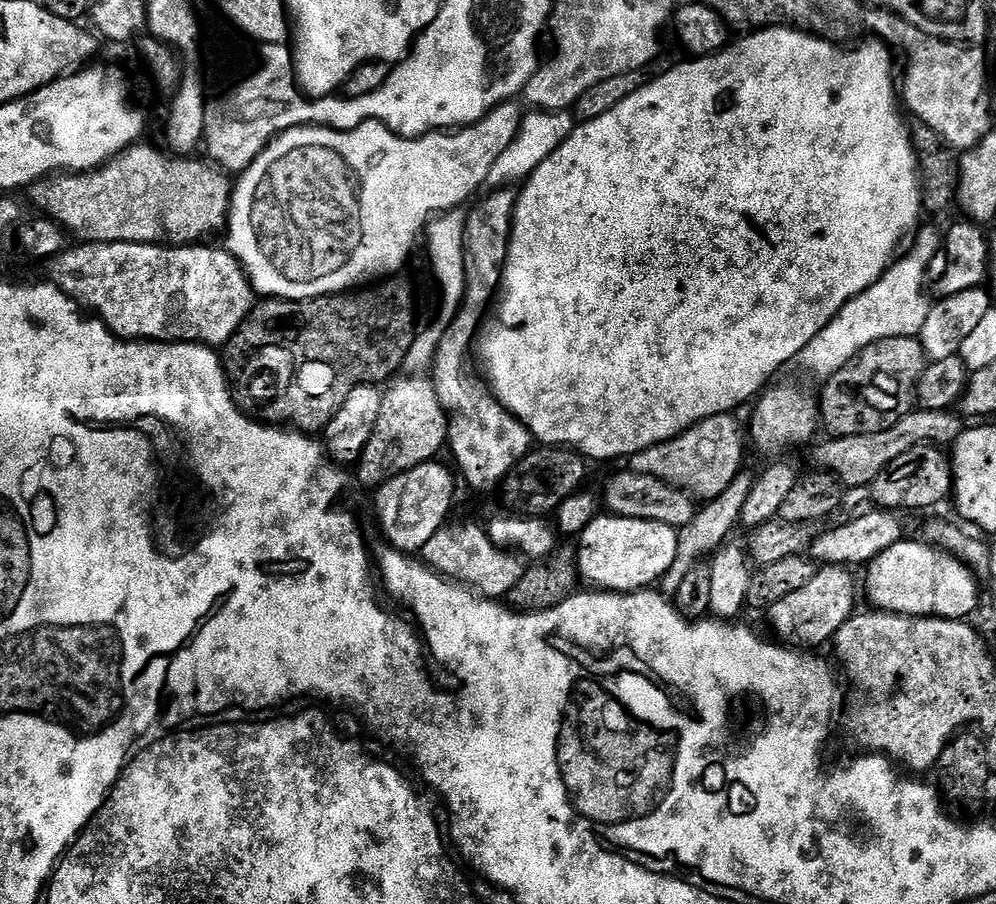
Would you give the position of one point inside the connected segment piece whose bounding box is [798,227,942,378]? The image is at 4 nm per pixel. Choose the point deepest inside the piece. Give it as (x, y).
(896, 306)

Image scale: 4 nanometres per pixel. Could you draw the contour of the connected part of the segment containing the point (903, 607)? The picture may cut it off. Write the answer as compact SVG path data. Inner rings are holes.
M911 538L899 540L867 565L868 577L865 580L863 577L862 588L868 591L868 600L872 603L869 605L898 616L937 616L942 620L967 621L968 615L980 604L977 577L955 556L927 542L919 543Z

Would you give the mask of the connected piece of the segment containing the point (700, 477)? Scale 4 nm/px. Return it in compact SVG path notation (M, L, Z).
M732 414L722 416L711 416L705 420L699 420L692 428L688 428L682 434L678 434L672 440L667 440L661 444L650 446L642 450L638 455L631 457L631 471L638 474L650 474L662 482L672 484L676 488L687 492L689 496L700 502L713 500L745 467L744 464L744 444L746 448L746 436L740 433L740 424L736 421L737 417Z

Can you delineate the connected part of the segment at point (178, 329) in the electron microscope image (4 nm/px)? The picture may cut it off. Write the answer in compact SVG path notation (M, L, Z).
M80 242L69 247L68 251L52 257L47 268L52 275L49 276L51 283L57 284L71 300L103 320L113 336L119 336L121 340L199 342L209 346L223 346L252 312L254 289L244 268L231 252L223 247L200 247L204 246Z

